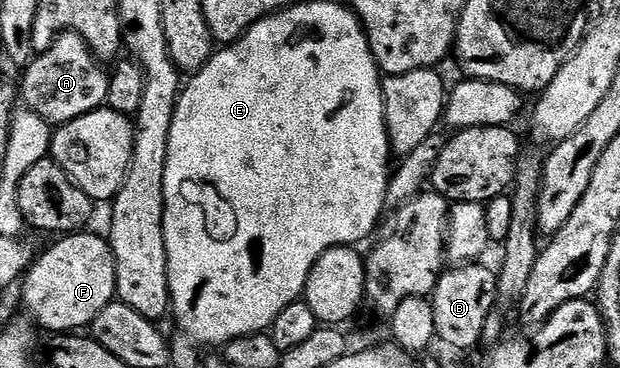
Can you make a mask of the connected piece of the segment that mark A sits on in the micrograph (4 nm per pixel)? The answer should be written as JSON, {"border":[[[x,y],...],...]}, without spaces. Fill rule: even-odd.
{"border":[[[75,32],[58,33],[54,42],[49,46],[49,50],[38,53],[27,66],[28,68],[23,72],[21,100],[27,103],[24,104],[26,111],[45,118],[47,124],[52,126],[68,124],[69,122],[73,122],[73,118],[81,118],[93,110],[104,107],[107,103],[108,73],[105,71],[101,61],[92,54],[90,46]]]}

